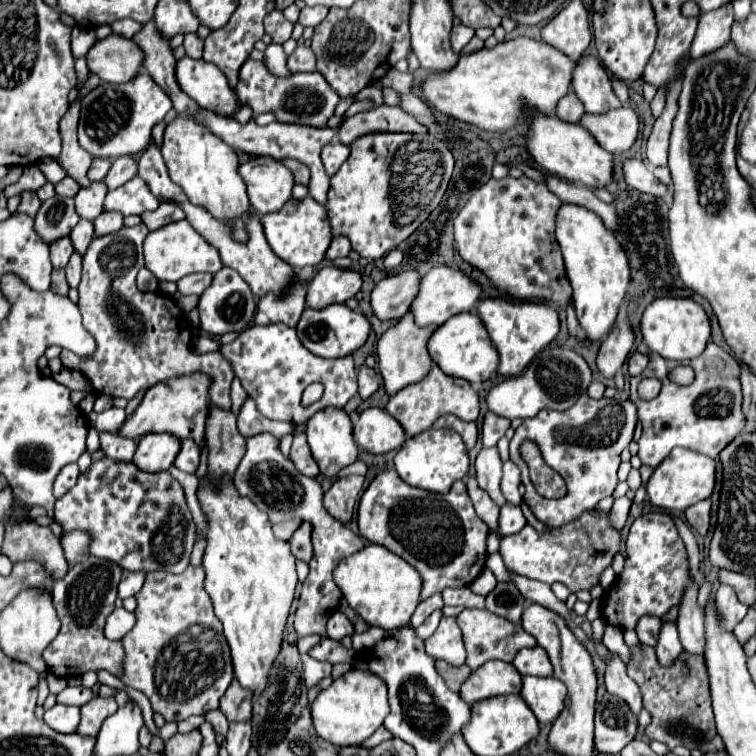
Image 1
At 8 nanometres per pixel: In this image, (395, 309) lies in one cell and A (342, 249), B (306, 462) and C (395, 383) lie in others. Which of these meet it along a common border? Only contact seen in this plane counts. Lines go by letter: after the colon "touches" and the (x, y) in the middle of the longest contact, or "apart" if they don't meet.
A: apart
B: apart
C: touches (401, 318)

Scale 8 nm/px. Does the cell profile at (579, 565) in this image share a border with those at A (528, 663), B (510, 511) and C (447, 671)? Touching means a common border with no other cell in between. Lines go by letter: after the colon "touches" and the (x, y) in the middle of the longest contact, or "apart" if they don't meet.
A: apart
B: touches (516, 531)
C: apart

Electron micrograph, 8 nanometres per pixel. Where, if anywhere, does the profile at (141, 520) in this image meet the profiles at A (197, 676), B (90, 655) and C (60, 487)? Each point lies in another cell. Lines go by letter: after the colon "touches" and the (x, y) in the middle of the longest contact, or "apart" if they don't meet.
A: touches (169, 571)
B: touches (108, 559)
C: touches (71, 488)

